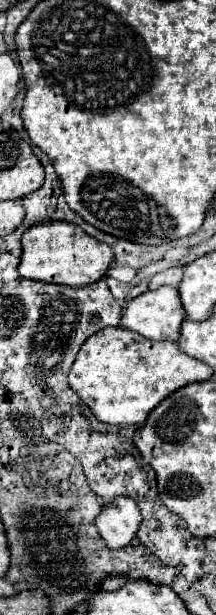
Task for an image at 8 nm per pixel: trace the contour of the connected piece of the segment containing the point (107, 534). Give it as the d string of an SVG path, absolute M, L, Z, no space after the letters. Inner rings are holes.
M115 497L111 503L101 507L101 513L95 517L95 527L99 529L101 539L111 549L121 549L131 543L141 523L141 511L137 503L129 497Z

